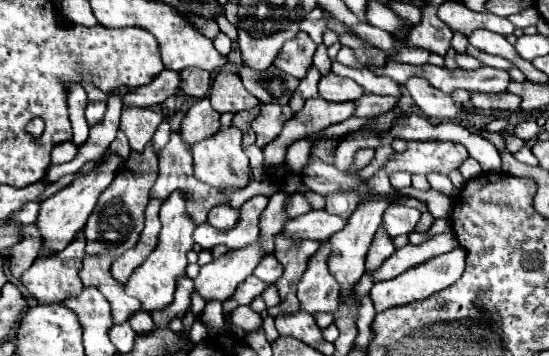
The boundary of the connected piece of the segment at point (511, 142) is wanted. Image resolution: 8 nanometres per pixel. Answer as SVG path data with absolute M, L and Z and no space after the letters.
M502 131L502 137L504 137L506 149L508 149L510 153L516 153L518 149L522 149L522 147L526 145L526 141L524 141L524 139L520 139L520 137L516 137L516 135L514 135L514 131Z

